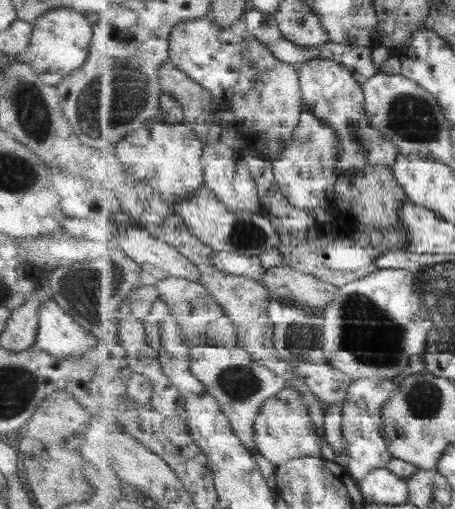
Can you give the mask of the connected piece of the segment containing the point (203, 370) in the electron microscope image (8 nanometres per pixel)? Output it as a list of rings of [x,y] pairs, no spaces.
[[[201,345],[190,347],[190,353],[191,372],[202,380],[203,385],[207,386],[207,391],[219,401],[222,411],[230,417],[234,431],[238,433],[242,444],[250,451],[256,450],[255,425],[263,403],[287,389],[288,382],[267,368],[267,365],[259,364],[247,349],[239,346],[229,348]]]

